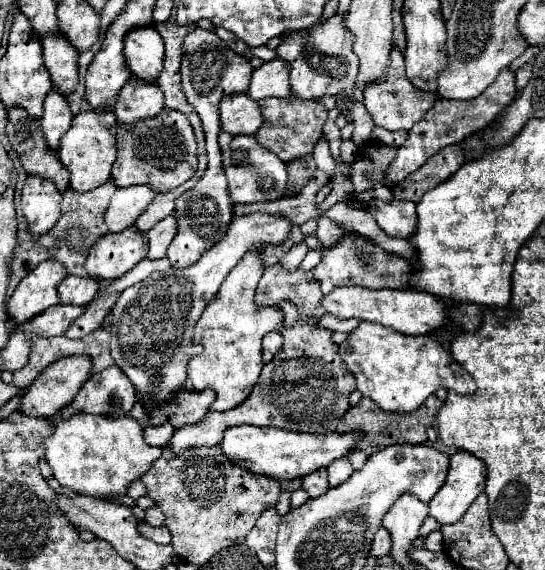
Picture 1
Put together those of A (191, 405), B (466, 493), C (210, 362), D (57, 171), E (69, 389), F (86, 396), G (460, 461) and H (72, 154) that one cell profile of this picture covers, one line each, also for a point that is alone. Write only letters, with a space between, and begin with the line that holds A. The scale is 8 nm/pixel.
A
B G
C
D
E
F
H

